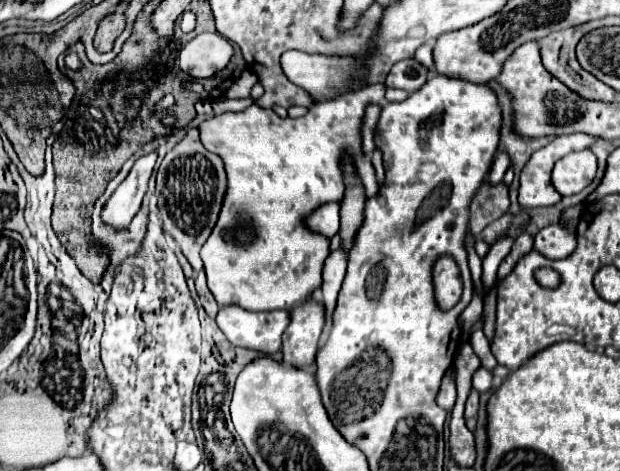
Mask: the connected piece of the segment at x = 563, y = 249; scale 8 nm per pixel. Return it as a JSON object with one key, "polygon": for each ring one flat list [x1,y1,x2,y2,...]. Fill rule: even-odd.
{"polygon":[[548,225,540,229,534,237,534,251,550,257,550,259,564,259,570,255,577,246,574,233,566,231,560,225]]}

